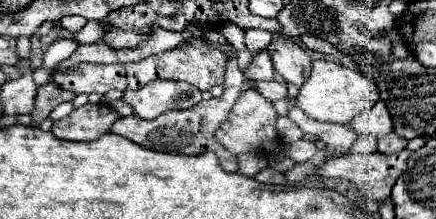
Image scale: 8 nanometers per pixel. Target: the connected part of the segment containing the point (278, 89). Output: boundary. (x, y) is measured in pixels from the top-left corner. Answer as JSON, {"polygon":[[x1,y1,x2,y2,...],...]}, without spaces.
{"polygon":[[258,81,256,89,260,91,260,95,264,95,268,101,278,101,286,97,286,83,278,83,278,81]]}

